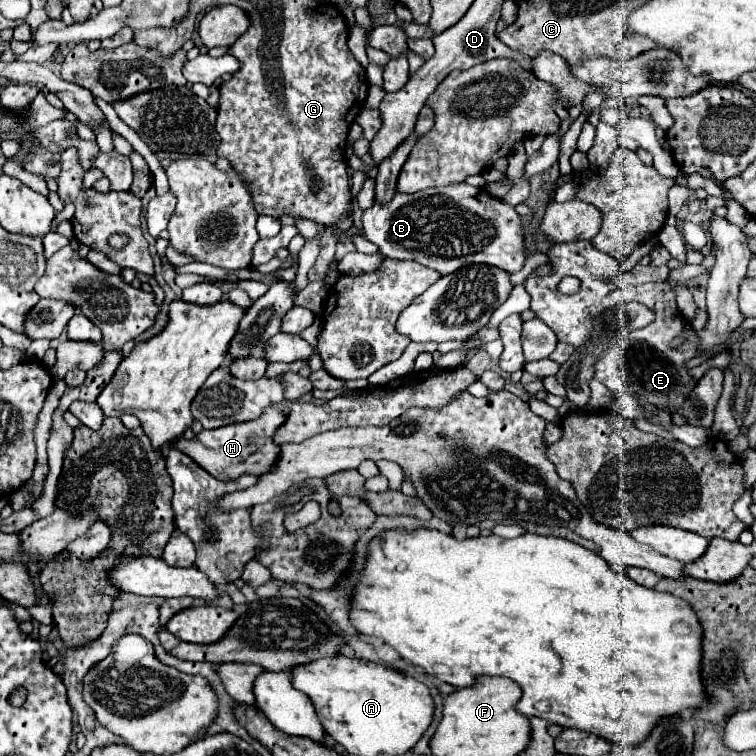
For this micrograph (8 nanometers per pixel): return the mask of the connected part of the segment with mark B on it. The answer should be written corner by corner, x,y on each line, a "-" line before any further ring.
464,182
428,188
418,194
404,194
396,190
394,198
388,204
374,202
372,208
368,208
362,214
362,222
364,222
364,236
372,240
386,258
416,260
424,266
440,270
442,274
456,272
460,266
474,264
474,262
500,266
502,270
508,270
512,274
522,270
522,266
526,264
526,258
530,256
530,252
526,250
522,220
516,208
492,196
486,188
474,188

